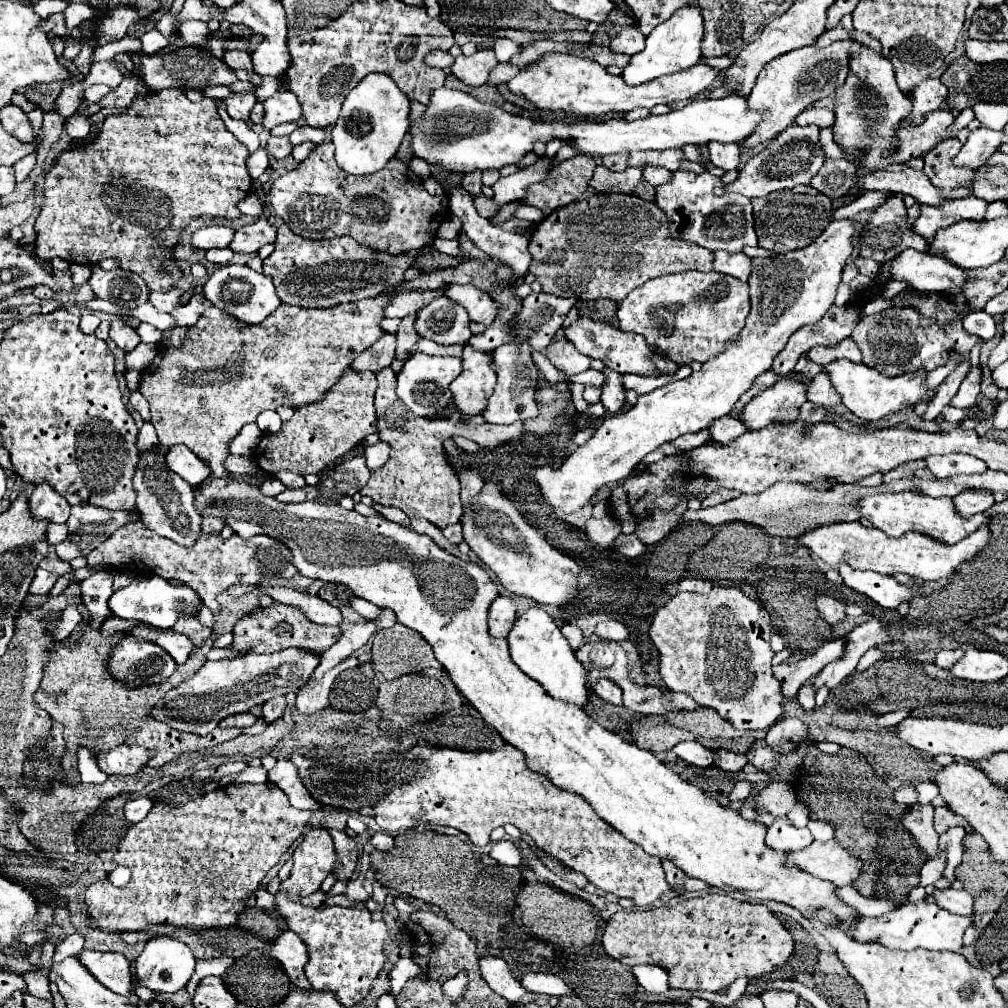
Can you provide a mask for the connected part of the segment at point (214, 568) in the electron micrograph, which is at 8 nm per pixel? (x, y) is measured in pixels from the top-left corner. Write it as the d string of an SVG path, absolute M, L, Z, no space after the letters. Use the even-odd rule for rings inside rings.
M134 522L121 526L101 546L91 550L87 554L87 566L74 571L72 583L85 580L93 568L123 570L123 566L127 566L131 570L131 564L135 564L137 568L141 566L143 570L162 578L189 584L199 592L203 604L214 615L219 614L219 605L215 601L217 594L227 590L231 584L283 584L297 574L297 568L291 564L289 548L269 536L253 536L251 540L241 540L235 534L229 540L223 540L221 536L201 536L197 544L185 548L155 534L141 522Z

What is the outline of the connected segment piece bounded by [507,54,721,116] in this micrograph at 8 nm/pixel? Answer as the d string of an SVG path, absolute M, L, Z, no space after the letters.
M547 54L547 58L539 58L527 70L521 70L513 80L507 82L507 86L513 94L535 102L541 110L559 110L577 116L605 116L609 112L631 112L635 108L653 108L657 104L673 104L679 100L695 98L697 94L707 90L719 74L721 70L711 68L709 64L699 60L699 64L683 72L631 88L623 82L621 76L611 76L597 62L575 58L571 54Z

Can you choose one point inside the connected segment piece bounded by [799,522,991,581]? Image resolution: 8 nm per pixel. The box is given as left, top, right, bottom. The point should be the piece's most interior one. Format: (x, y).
(915, 554)

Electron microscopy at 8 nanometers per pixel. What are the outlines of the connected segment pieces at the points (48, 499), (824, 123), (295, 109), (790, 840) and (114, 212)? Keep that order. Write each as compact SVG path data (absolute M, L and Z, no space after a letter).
M49 484L35 486L33 494L29 496L31 516L35 520L47 520L47 522L65 522L69 518L69 502L61 498Z
M807 108L803 114L797 116L795 124L799 126L809 126L815 124L819 128L827 128L835 122L835 112L831 108Z
M279 90L275 96L267 98L263 102L263 108L265 108L265 114L263 114L261 126L265 130L271 130L285 122L297 122L301 118L301 106L299 106L295 94L287 92L287 90Z
M777 818L769 828L767 828L767 838L765 844L773 850L783 850L783 852L791 852L791 850L801 850L807 844L813 842L813 836L807 828L795 828L789 820L785 818Z
M139 84L139 94L133 100L131 108L127 108L119 116L107 116L103 126L101 126L101 136L97 138L95 144L85 146L85 148L71 148L71 150L63 152L57 158L57 164L49 170L49 174L45 178L45 204L43 204L41 214L35 222L35 232L39 234L37 244L35 244L35 254L41 260L63 258L71 264L89 264L89 266L97 264L103 258L115 258L115 260L119 260L119 266L123 270L139 274L145 280L145 284L149 286L149 290L167 292L173 288L173 282L177 282L181 278L181 270L179 270L177 262L171 260L171 252L173 252L173 246L177 244L177 236L181 234L181 228L185 228L185 224L197 216L221 218L239 218L241 216L237 202L251 192L251 176L249 176L247 166L245 166L247 156L249 156L249 150L225 128L223 120L217 114L215 102L211 98L201 98L199 102L191 102L177 88L161 90L159 94L155 94L155 92L149 92L147 86Z

